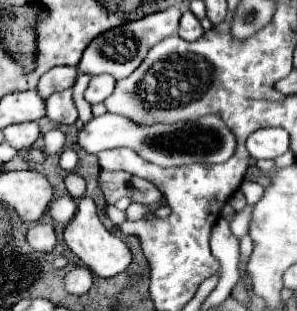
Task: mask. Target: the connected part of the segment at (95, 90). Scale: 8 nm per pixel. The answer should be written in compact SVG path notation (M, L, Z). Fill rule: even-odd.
M96 75L90 79L84 97L88 103L102 103L108 95L112 95L114 87L116 87L116 79L112 75Z

